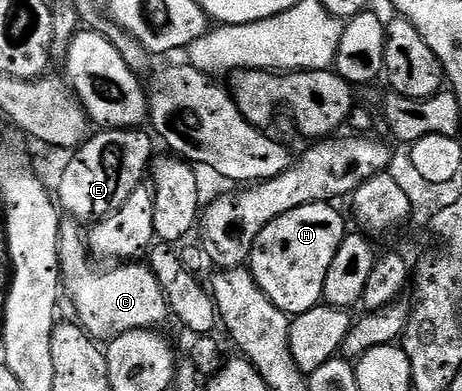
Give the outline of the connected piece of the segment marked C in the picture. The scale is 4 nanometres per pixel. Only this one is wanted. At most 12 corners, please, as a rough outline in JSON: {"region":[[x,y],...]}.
{"region":[[62,220],[61,280],[90,338],[159,327],[169,314],[149,267],[96,269]]}

